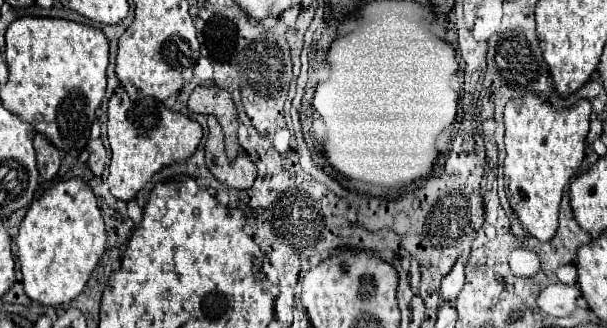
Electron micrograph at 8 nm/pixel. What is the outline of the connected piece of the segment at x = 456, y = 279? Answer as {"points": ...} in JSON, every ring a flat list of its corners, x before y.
{"points":[[458,259,452,273,442,279,442,287,440,287,442,301,444,303,454,303,462,285,464,285,464,263,462,263,462,259]]}

